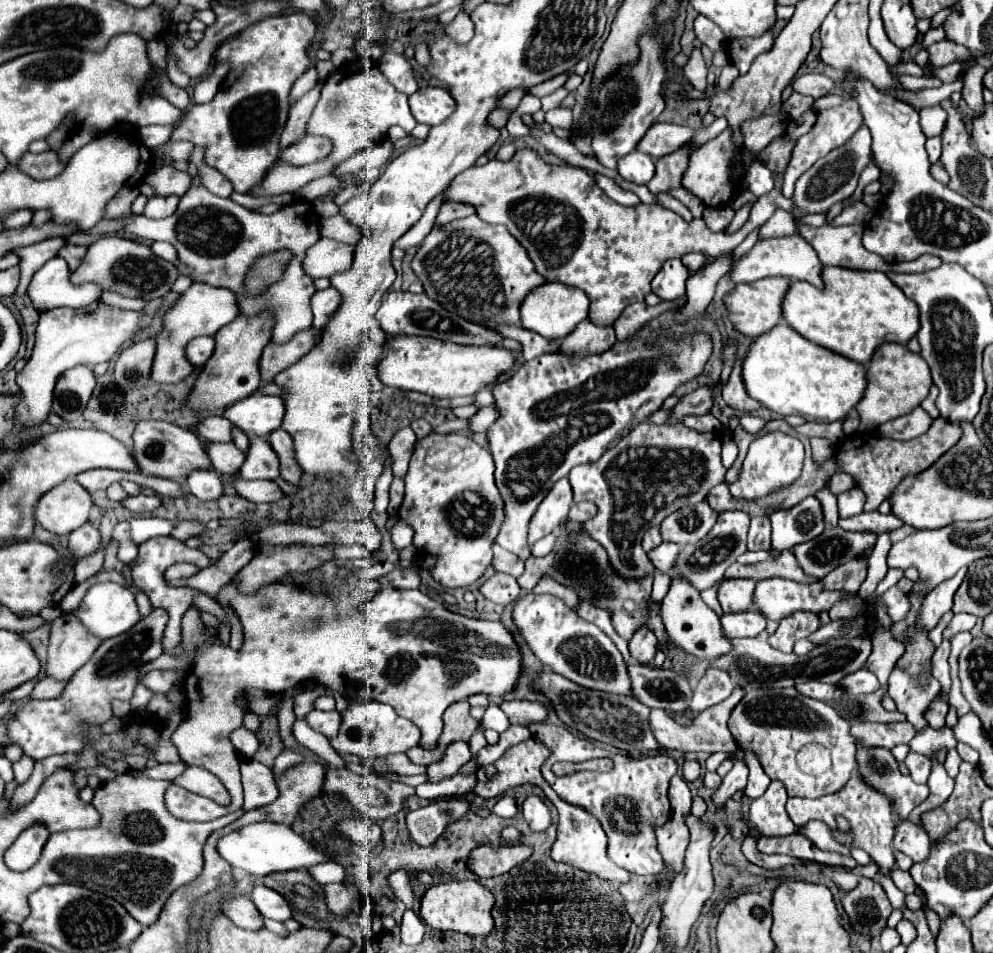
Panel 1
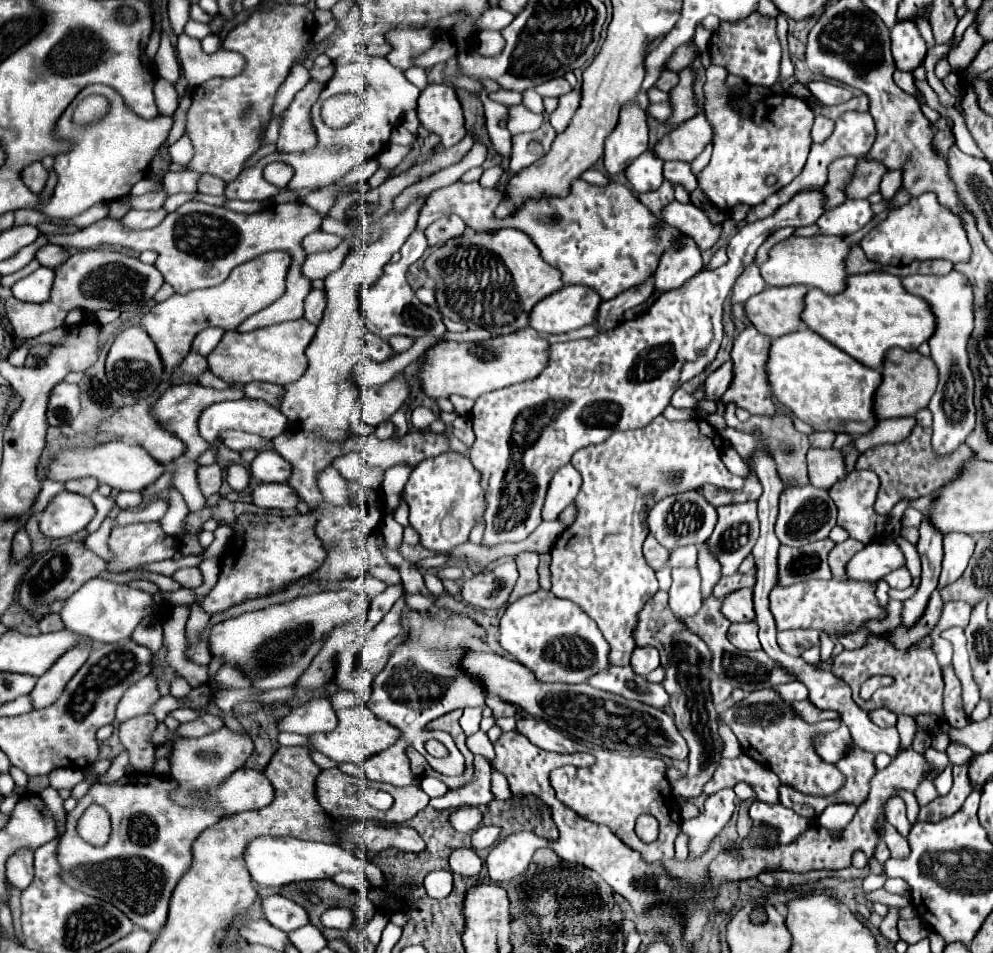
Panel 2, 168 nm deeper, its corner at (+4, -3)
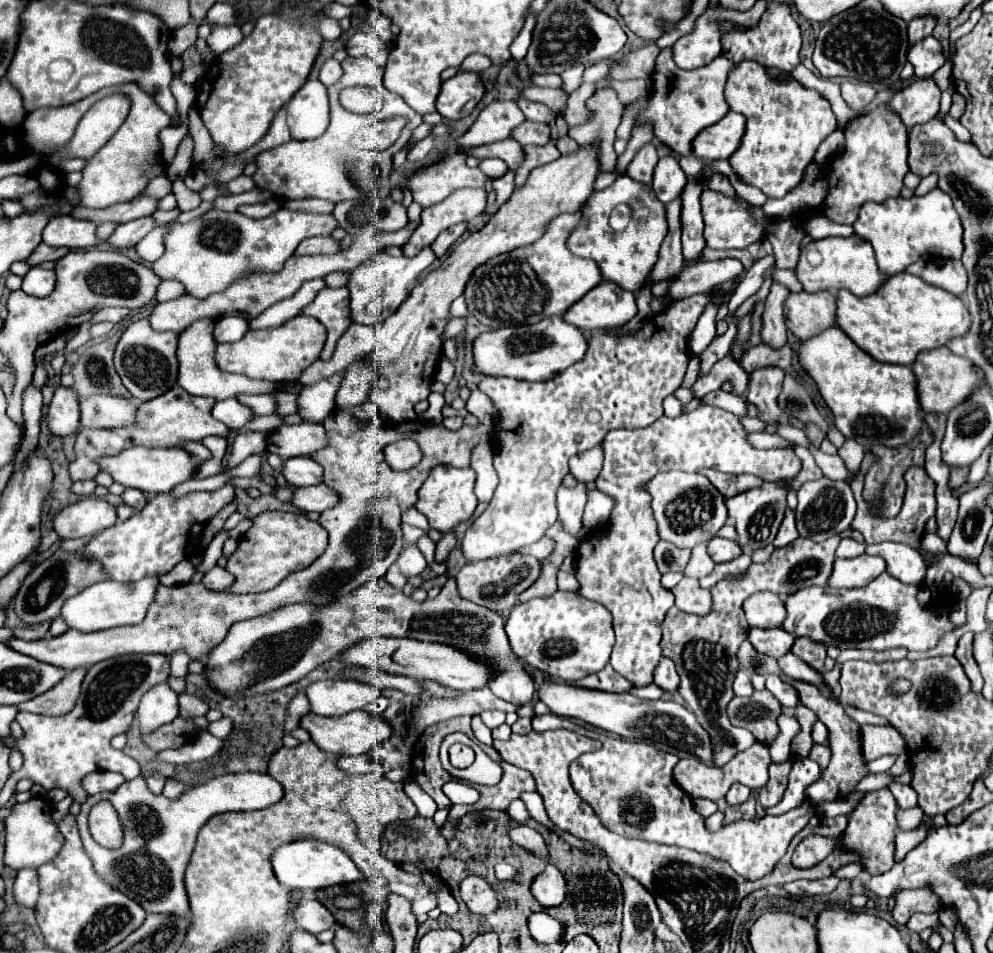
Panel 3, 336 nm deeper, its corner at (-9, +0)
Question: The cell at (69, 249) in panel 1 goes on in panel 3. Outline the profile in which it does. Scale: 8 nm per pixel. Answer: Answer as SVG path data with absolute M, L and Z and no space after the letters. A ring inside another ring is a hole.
M40 243L40 245L34 249L34 253L28 257L28 263L30 263L30 265L38 265L38 263L42 263L42 261L58 261L58 259L64 257L68 251L70 251L70 249L66 249L66 247L50 247L50 245L46 245L46 243Z

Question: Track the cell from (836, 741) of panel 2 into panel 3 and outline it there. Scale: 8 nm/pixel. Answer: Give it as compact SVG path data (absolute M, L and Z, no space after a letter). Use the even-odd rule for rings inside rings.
M816 721L816 723L814 723L814 727L812 727L812 739L814 739L814 743L818 743L818 745L828 745L828 743L830 743L830 739L828 739L828 729L826 729L826 725L822 725L822 721Z

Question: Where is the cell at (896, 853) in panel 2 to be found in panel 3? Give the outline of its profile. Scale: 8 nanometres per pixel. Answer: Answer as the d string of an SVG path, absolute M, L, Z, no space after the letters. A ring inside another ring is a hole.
M920 807L914 809L898 809L898 827L902 831L910 831L914 827L918 827L918 823L922 821L924 811Z

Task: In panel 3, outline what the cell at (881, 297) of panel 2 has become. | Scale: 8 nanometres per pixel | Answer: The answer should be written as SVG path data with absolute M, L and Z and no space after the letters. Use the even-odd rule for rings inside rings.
M906 271L888 277L878 291L866 297L856 297L850 291L838 291L838 313L836 325L868 355L878 359L880 363L894 363L894 365L912 365L916 355L924 349L942 347L948 339L964 335L970 327L970 313L964 301L944 289L924 283L920 277L910 275Z

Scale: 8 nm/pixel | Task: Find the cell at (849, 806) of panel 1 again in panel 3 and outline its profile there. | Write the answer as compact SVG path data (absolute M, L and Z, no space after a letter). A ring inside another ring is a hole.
M782 675L784 681L792 683L796 689L798 689L798 695L800 695L800 701L802 705L806 705L808 709L812 709L818 719L828 727L830 731L830 751L832 751L832 759L830 759L830 765L820 773L820 777L810 783L806 789L804 789L804 797L810 805L820 805L824 801L832 801L834 797L846 797L850 793L856 791L856 785L870 775L868 767L866 767L866 761L864 761L864 755L862 755L862 737L860 737L860 725L856 721L852 721L842 705L836 705L832 701L828 701L826 697L822 697L822 693L814 687L814 685L808 685L808 683L800 683L800 681L792 681L792 679L786 679Z

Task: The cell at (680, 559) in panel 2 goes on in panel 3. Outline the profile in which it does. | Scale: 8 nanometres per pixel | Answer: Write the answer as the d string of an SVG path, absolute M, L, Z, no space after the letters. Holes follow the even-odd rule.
M714 537L712 541L708 541L706 549L710 549L710 557L716 563L732 561L734 557L738 557L742 553L742 549L736 541L728 541L728 539L722 539L722 537Z

